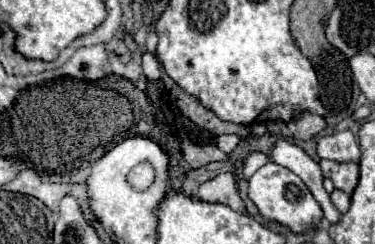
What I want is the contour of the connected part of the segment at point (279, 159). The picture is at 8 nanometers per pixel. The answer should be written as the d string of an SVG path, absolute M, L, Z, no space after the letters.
M278 140L270 150L270 160L292 170L294 174L298 174L304 180L304 184L310 188L314 198L320 202L320 206L324 210L324 218L330 224L336 222L336 218L340 218L340 212L336 210L336 206L332 206L330 194L322 186L324 176L320 174L318 162L314 162L298 144L288 142L288 140Z

